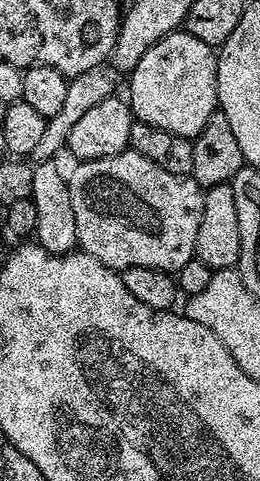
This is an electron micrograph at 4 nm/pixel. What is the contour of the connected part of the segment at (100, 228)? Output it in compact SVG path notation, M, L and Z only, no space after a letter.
M131 148L114 157L82 161L74 166L73 174L70 172L67 180L71 207L75 210L77 244L84 252L99 259L99 263L109 269L118 271L131 267L155 267L176 274L188 261L194 260L197 252L195 235L199 235L199 223L203 220L205 190L192 175L171 175L171 171L163 171L159 163L151 163L151 159Z

